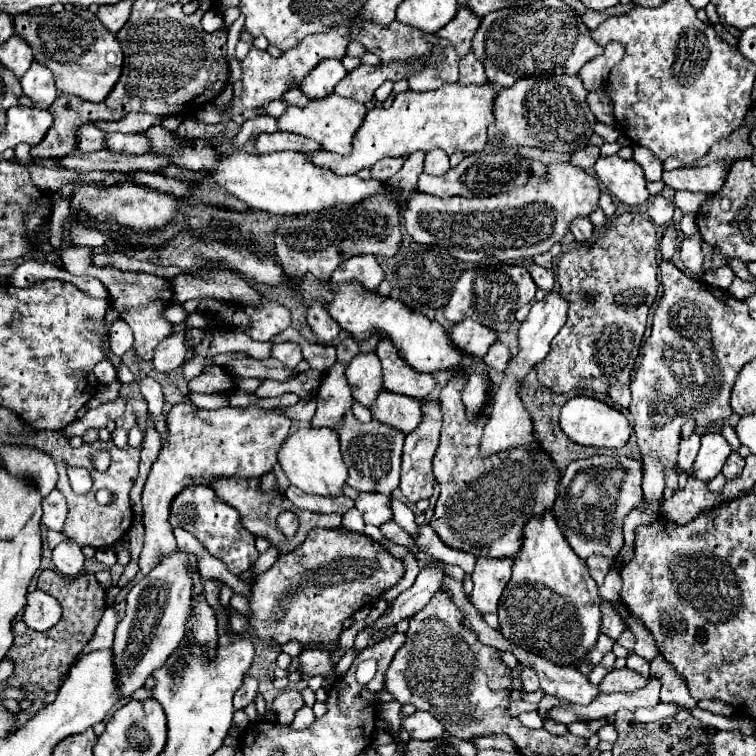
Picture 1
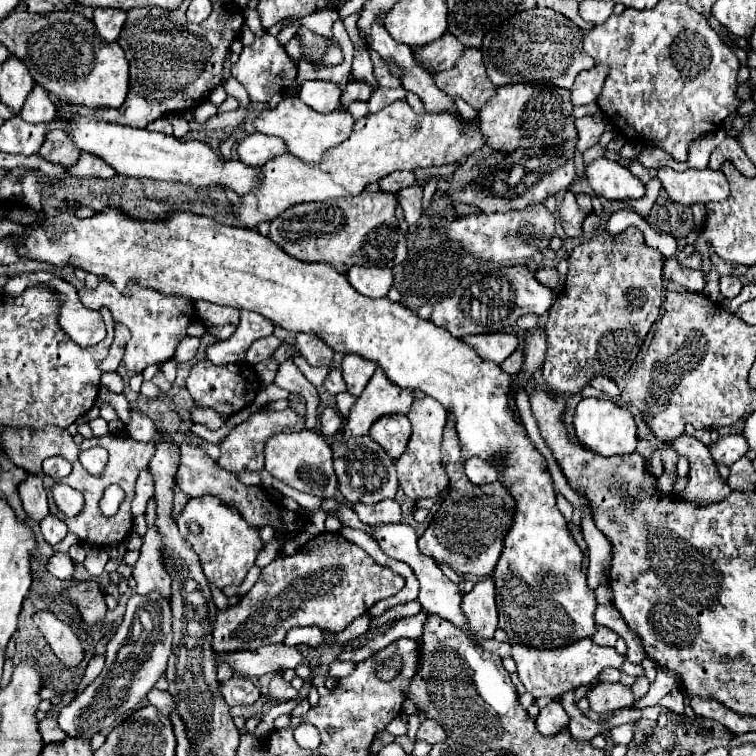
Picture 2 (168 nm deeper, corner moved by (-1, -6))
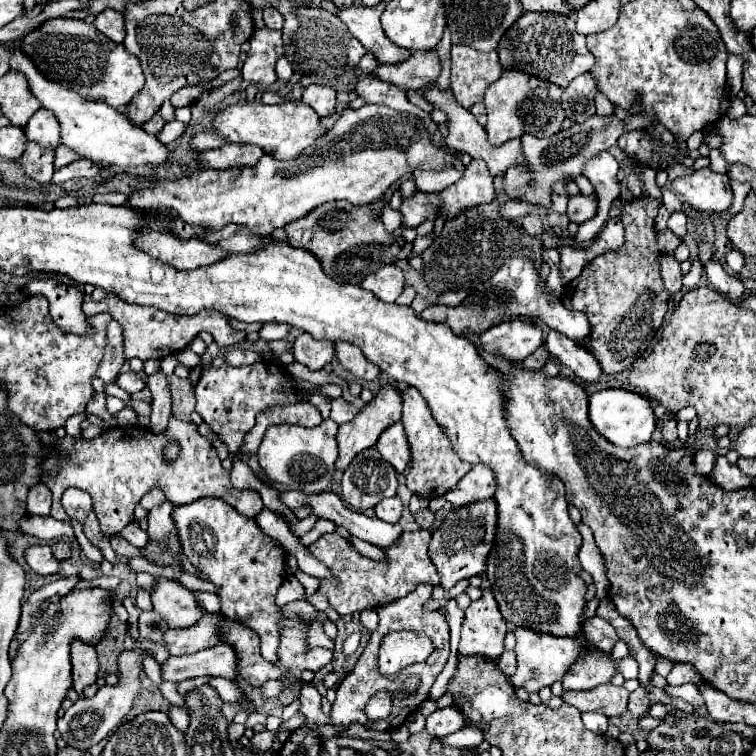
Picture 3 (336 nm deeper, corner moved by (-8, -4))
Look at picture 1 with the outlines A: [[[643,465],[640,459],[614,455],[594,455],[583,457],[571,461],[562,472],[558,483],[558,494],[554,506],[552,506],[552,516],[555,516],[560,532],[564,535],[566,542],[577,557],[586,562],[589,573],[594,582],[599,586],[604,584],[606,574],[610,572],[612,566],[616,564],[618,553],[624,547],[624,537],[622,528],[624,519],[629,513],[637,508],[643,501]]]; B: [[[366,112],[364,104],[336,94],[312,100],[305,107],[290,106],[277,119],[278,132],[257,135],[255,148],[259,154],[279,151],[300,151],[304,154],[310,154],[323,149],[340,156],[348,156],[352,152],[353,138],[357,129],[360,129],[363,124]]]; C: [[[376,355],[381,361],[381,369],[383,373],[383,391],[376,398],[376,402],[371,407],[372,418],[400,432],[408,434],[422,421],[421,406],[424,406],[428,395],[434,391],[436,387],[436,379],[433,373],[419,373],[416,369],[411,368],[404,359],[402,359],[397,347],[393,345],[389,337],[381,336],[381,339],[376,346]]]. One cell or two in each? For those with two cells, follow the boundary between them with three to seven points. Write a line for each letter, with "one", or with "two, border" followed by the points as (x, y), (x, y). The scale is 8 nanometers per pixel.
A: two, border (585, 561), (594, 554), (615, 561)
B: two, border (279, 130), (296, 132), (311, 138), (322, 148)
C: two, border (383, 390), (404, 395), (424, 400)

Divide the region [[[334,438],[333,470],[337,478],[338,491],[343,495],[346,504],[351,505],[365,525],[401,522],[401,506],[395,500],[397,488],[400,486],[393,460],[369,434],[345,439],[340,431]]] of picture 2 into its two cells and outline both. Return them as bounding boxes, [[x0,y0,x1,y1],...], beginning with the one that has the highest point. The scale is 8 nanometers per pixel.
[[332,431,400,505],[351,498,401,526]]

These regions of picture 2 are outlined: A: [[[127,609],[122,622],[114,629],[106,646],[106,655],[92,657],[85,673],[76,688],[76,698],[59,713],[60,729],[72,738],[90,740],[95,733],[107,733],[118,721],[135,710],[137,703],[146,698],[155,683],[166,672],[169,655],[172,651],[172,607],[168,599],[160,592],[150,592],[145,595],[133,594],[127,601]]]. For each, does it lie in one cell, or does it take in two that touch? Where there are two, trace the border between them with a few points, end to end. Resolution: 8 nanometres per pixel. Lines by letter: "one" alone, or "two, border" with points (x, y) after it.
A: two, border (106, 655), (103, 663), (104, 666), (100, 673), (76, 696)

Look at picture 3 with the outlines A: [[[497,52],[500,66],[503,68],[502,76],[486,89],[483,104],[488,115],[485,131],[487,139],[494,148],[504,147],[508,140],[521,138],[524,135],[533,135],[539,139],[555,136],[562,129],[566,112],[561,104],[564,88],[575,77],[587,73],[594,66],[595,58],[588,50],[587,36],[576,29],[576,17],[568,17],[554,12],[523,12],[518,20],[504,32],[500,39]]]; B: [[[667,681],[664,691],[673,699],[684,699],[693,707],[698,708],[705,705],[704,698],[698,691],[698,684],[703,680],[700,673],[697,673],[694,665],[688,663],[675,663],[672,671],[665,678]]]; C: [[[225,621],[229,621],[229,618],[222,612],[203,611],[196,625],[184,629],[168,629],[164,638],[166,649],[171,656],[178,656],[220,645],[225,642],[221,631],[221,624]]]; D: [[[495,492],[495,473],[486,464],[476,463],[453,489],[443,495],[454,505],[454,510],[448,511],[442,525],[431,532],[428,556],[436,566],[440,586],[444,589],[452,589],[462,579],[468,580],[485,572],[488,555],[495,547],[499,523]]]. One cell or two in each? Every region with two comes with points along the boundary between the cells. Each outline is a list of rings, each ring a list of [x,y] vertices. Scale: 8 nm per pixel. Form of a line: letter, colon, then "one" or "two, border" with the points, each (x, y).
A: two, border (503, 69), (510, 68), (525, 72), (529, 75), (549, 80), (563, 88)
B: two, border (667, 685), (679, 685), (686, 682), (692, 682), (697, 685)
C: one
D: two, border (493, 495), (473, 501), (454, 508)

